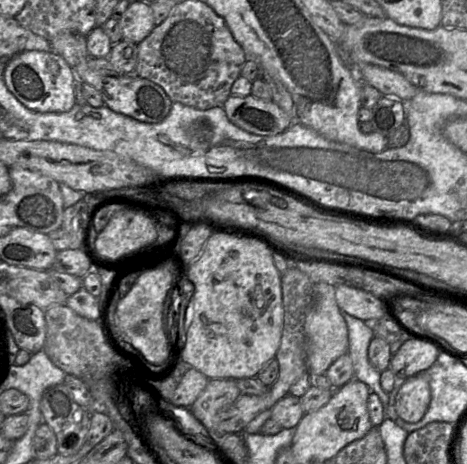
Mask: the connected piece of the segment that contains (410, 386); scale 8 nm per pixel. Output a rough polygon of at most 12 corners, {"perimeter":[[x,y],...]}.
{"perimeter":[[428,372],[408,377],[395,397],[397,416],[417,423],[431,400]]}

